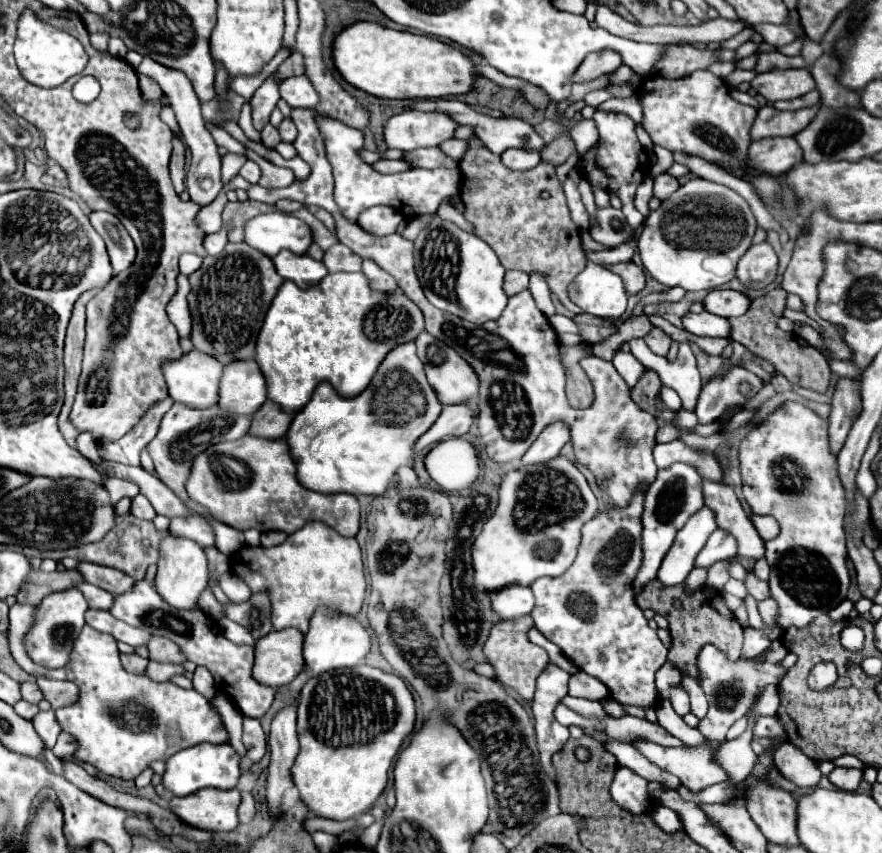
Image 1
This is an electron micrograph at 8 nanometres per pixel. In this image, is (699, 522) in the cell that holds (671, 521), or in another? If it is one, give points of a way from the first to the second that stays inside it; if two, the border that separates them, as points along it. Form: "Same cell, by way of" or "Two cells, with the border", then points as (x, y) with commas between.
Two cells, with the border (657, 578), (662, 561), (673, 545), (678, 531), (704, 505)

